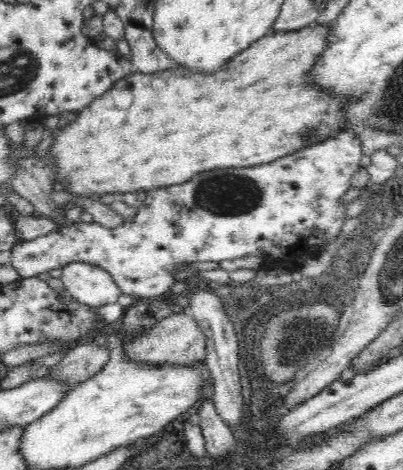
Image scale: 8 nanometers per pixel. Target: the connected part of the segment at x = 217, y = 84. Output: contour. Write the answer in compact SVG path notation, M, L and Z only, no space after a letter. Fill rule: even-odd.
M309 25L300 30L290 32L271 32L270 34L254 41L245 51L239 52L231 58L221 69L215 73L204 73L194 71L190 67L176 65L165 71L151 73L140 73L134 71L128 76L118 80L111 86L104 95L93 100L93 103L78 112L78 118L71 124L62 129L58 126L53 131L54 143L50 148L53 156L53 164L56 166L56 190L64 190L66 185L67 192L74 196L83 197L92 195L96 199L102 198L106 194L115 194L121 197L125 192L150 191L158 188L166 188L171 185L183 184L197 176L200 172L212 170L212 168L249 168L266 164L273 160L278 160L282 156L289 155L291 152L314 146L324 142L326 138L333 137L342 129L346 130L346 118L340 116L340 106L344 100L334 100L328 92L318 92L310 84L310 68L319 59L323 50L327 47L327 36L331 33L331 25Z

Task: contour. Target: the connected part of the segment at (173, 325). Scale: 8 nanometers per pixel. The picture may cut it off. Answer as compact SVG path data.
M188 311L182 314L172 314L160 319L160 322L146 327L142 335L123 346L124 354L134 362L144 364L169 364L170 366L184 366L204 360L206 343L204 333L200 330L196 319Z

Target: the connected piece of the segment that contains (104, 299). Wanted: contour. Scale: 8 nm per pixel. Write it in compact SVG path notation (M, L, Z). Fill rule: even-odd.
M74 261L62 268L61 280L64 290L76 301L97 309L104 304L117 302L122 294L113 276L86 261Z

